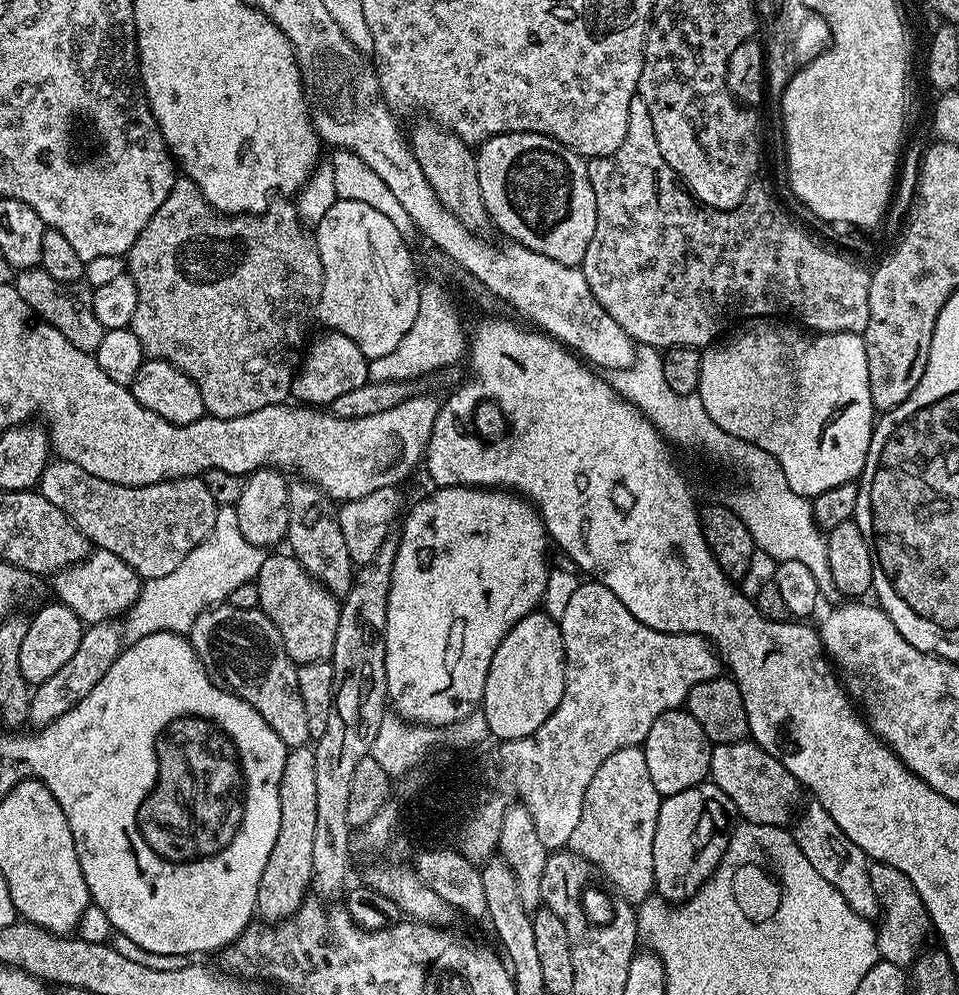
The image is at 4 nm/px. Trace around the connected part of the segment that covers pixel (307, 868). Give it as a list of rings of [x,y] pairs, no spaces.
[[[311,747],[289,751],[280,783],[282,822],[278,826],[278,838],[274,842],[274,848],[270,850],[270,858],[266,858],[266,870],[262,870],[262,882],[258,886],[256,912],[261,921],[287,920],[306,903],[312,883],[311,854],[314,830],[317,829],[317,781],[321,775]]]

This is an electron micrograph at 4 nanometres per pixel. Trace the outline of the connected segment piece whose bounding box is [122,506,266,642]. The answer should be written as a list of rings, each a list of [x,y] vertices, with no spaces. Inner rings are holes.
[[[217,507],[214,530],[210,530],[208,537],[198,546],[194,546],[194,550],[190,550],[186,558],[178,561],[174,570],[158,578],[160,584],[168,584],[171,580],[176,580],[180,588],[170,589],[168,596],[172,600],[181,600],[184,603],[184,612],[188,617],[184,617],[184,612],[180,608],[168,609],[168,604],[164,600],[156,600],[148,605],[137,602],[126,613],[128,622],[122,626],[123,639],[128,642],[141,640],[155,632],[183,633],[189,627],[190,621],[198,618],[198,614],[202,614],[207,608],[225,603],[230,590],[255,581],[258,570],[262,570],[265,555],[265,549],[255,548],[242,534],[235,507]]]

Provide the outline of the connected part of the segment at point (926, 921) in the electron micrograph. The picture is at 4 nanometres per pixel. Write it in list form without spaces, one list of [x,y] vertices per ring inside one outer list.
[[[873,863],[870,867],[870,880],[874,886],[874,894],[878,894],[882,909],[882,919],[879,921],[876,933],[876,941],[880,947],[880,959],[889,960],[901,966],[911,965],[914,956],[908,951],[918,947],[928,930],[930,932],[930,917],[924,908],[922,898],[911,881],[889,864]]]

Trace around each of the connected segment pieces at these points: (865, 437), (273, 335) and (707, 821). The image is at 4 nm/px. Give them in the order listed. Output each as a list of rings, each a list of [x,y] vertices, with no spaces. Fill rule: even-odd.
[[[772,318],[753,319],[745,323],[741,332],[733,336],[725,335],[717,339],[715,343],[709,344],[700,352],[700,387],[698,395],[706,414],[711,418],[713,424],[722,426],[731,436],[737,436],[740,440],[750,442],[766,454],[770,454],[782,466],[782,474],[786,474],[786,482],[790,482],[790,490],[794,494],[811,498],[822,494],[822,490],[834,490],[834,486],[851,484],[859,481],[860,475],[864,473],[864,463],[870,450],[872,441],[872,430],[878,419],[878,409],[874,406],[870,394],[870,382],[868,381],[868,363],[866,362],[866,346],[863,335],[854,332],[825,332],[813,335],[813,340],[804,340],[805,333],[799,327],[791,328],[791,323],[777,322]]]
[[[177,178],[170,194],[166,194],[166,202],[162,202],[162,206],[154,210],[154,218],[146,222],[134,246],[126,254],[126,272],[132,277],[138,290],[138,306],[134,310],[130,327],[134,334],[138,334],[138,342],[142,342],[145,357],[165,360],[186,373],[202,394],[205,413],[214,418],[242,418],[246,414],[254,414],[254,410],[283,404],[292,396],[292,379],[296,377],[300,367],[302,353],[306,348],[304,335],[308,332],[308,308],[304,305],[304,292],[319,293],[320,284],[324,281],[324,271],[316,241],[309,233],[308,236],[304,233],[306,228],[297,213],[295,203],[285,204],[288,204],[285,208],[269,206],[265,212],[255,214],[225,214],[206,202],[202,190],[194,181]]]
[[[705,782],[661,799],[658,826],[654,830],[654,888],[669,902],[683,902],[697,892],[716,871],[728,848],[730,829],[733,827],[732,800],[717,784]]]

